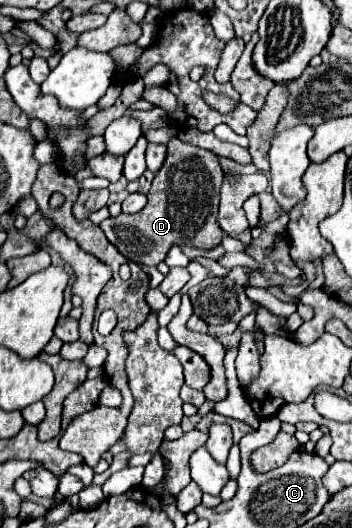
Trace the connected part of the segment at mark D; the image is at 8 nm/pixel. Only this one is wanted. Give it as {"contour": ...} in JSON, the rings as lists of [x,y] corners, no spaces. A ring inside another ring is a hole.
{"contour":[[[172,138],[168,142],[168,152],[162,168],[156,172],[150,194],[148,194],[148,204],[136,212],[136,214],[120,214],[118,218],[106,218],[100,228],[104,230],[106,238],[118,248],[122,256],[136,264],[146,264],[146,266],[158,266],[166,254],[170,252],[172,246],[192,246],[192,248],[202,248],[202,250],[212,250],[220,246],[222,242],[222,228],[216,222],[218,214],[218,194],[220,194],[220,184],[222,184],[222,166],[216,154],[210,150],[202,150],[198,146],[186,144],[178,138]]]}

